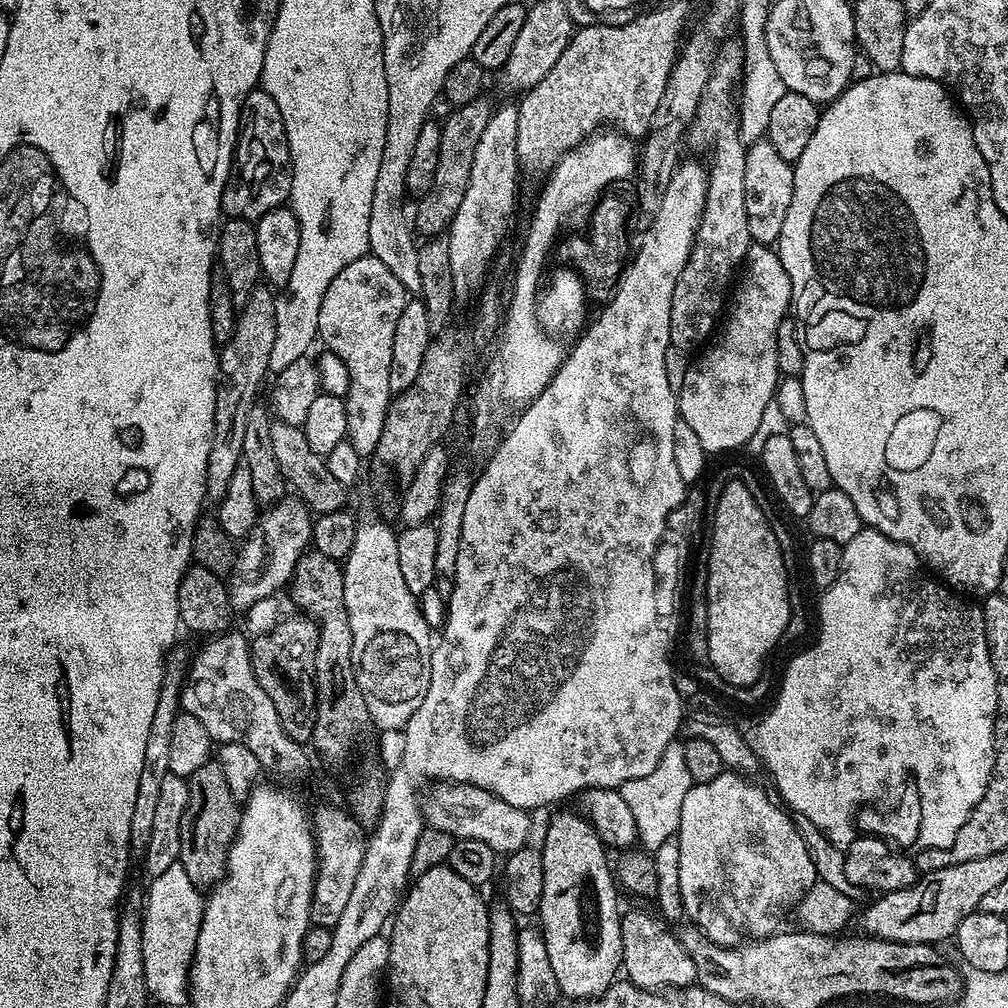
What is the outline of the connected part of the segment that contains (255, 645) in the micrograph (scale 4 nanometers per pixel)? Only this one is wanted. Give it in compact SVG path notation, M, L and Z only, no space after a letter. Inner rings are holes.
M294 614L281 619L266 634L255 637L251 641L252 665L254 666L254 678L258 678L258 686L266 690L270 702L274 702L274 710L278 710L278 722L282 722L282 730L294 738L294 742L307 745L312 739L312 731L316 725L316 687L314 677L306 674L302 666L310 664L310 656L306 656L306 650L314 643L314 634L302 632L296 622ZM292 676L298 682L302 682L302 692L294 692L294 688L288 688L282 684L282 678Z

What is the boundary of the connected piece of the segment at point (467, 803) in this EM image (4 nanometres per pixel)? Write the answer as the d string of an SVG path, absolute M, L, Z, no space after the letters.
M436 782L431 785L428 793L422 796L422 815L427 827L446 830L456 840L477 840L486 842L498 854L516 852L529 843L528 835L532 832L532 820L523 808L510 806L510 802L502 802L490 790L482 790L473 784L453 784L451 782Z

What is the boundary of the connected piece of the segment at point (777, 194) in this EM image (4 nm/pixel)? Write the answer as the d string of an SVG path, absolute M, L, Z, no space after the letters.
M766 138L747 145L746 158L746 226L753 241L775 245L782 234L782 222L786 222L786 210L790 210L790 198L794 198L795 167L778 155L778 150Z

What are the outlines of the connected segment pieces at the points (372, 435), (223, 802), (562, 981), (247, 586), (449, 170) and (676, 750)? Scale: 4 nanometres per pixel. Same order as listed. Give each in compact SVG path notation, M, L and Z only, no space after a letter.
M371 254L358 258L346 266L346 270L338 273L338 278L326 286L326 294L322 294L322 306L318 310L318 340L329 352L338 354L342 362L346 362L346 370L350 370L350 390L345 394L346 439L362 458L370 458L378 446L378 438L382 438L382 426L386 426L388 405L394 395L390 386L390 357L394 354L394 329L398 326L398 318L406 303L406 293L402 282L386 270L386 265L378 262Z
M214 758L198 766L198 770L187 777L187 781L188 801L182 818L182 842L178 862L197 886L212 886L221 880L227 869L228 847L236 839L242 808L234 794L230 794L226 774L222 774L222 766Z
M579 811L556 812L544 832L544 844L542 843L540 853L544 881L538 909L539 927L546 942L546 954L550 958L555 987L560 987L565 992L565 997L574 1000L589 1000L591 996L600 996L617 979L624 958L620 929L622 912L621 909L616 909L618 884L610 867L606 845L592 823Z
M284 498L271 510L265 511L262 518L257 519L255 528L248 533L243 541L244 549L236 556L236 577L230 580L230 599L233 605L247 606L258 602L264 596L271 596L279 593L279 588L289 583L292 579L292 572L296 569L296 564L300 557L304 555L312 539L312 520L306 511L305 505L299 499Z
M484 98L468 102L460 107L453 107L449 116L440 124L440 141L438 142L438 167L434 170L434 182L417 200L414 227L421 237L436 238L447 233L452 225L458 206L462 206L462 197L466 186L470 186L470 169L474 162L474 149L478 146L478 137L486 130L494 108Z
M680 742L666 746L662 758L654 766L654 770L650 770L650 774L620 785L618 791L622 798L626 798L626 806L630 806L630 811L634 814L634 826L638 826L638 840L641 845L644 843L659 846L679 833L682 801L686 799L692 785L690 772L686 768L684 746Z

